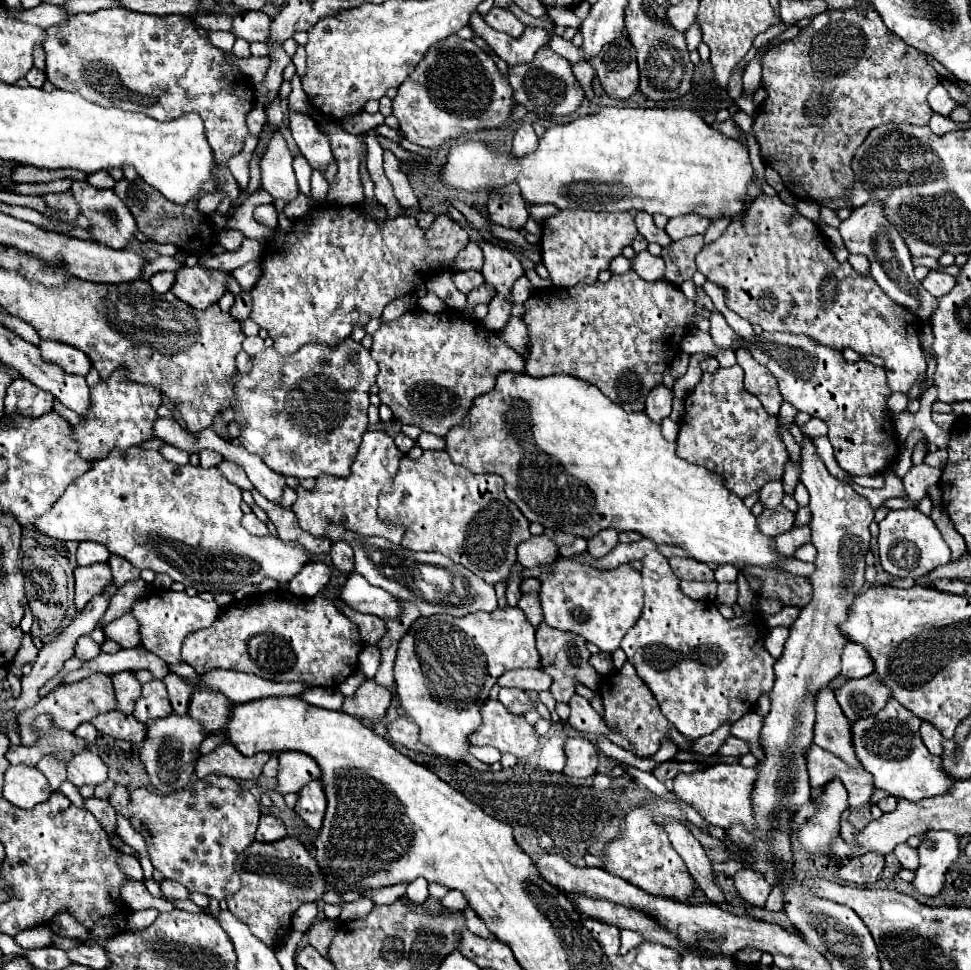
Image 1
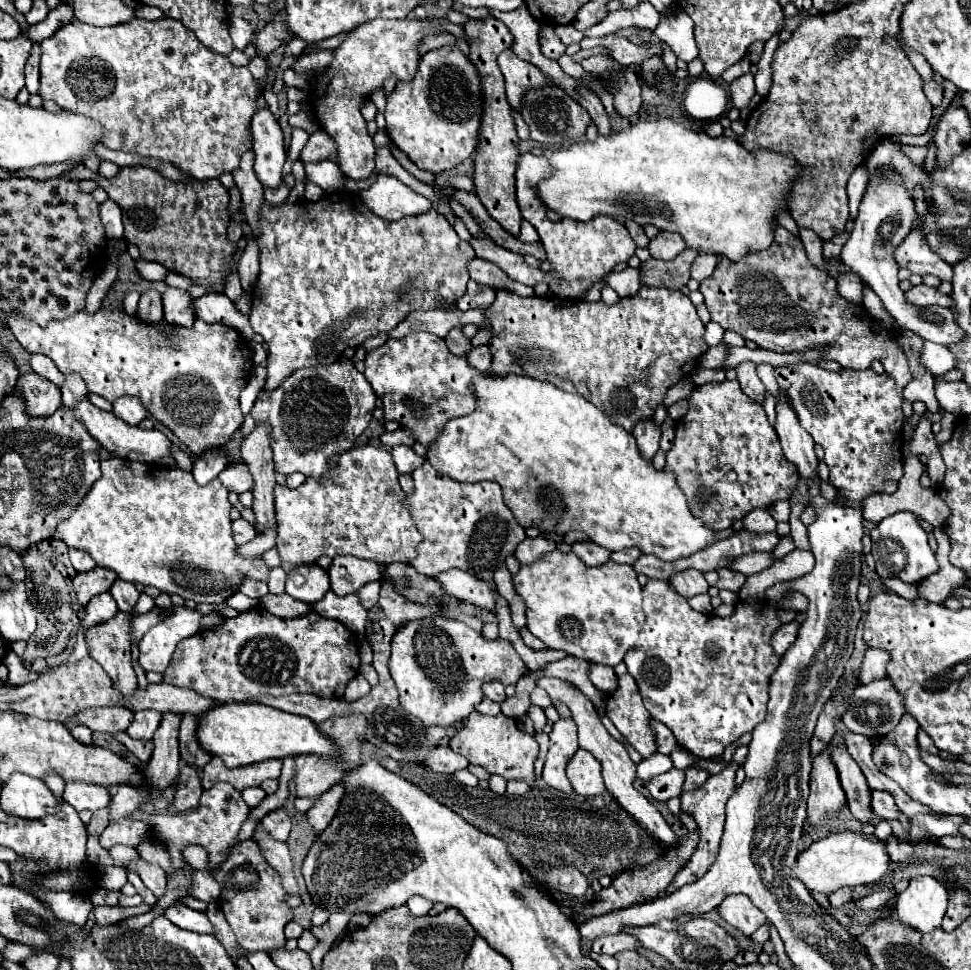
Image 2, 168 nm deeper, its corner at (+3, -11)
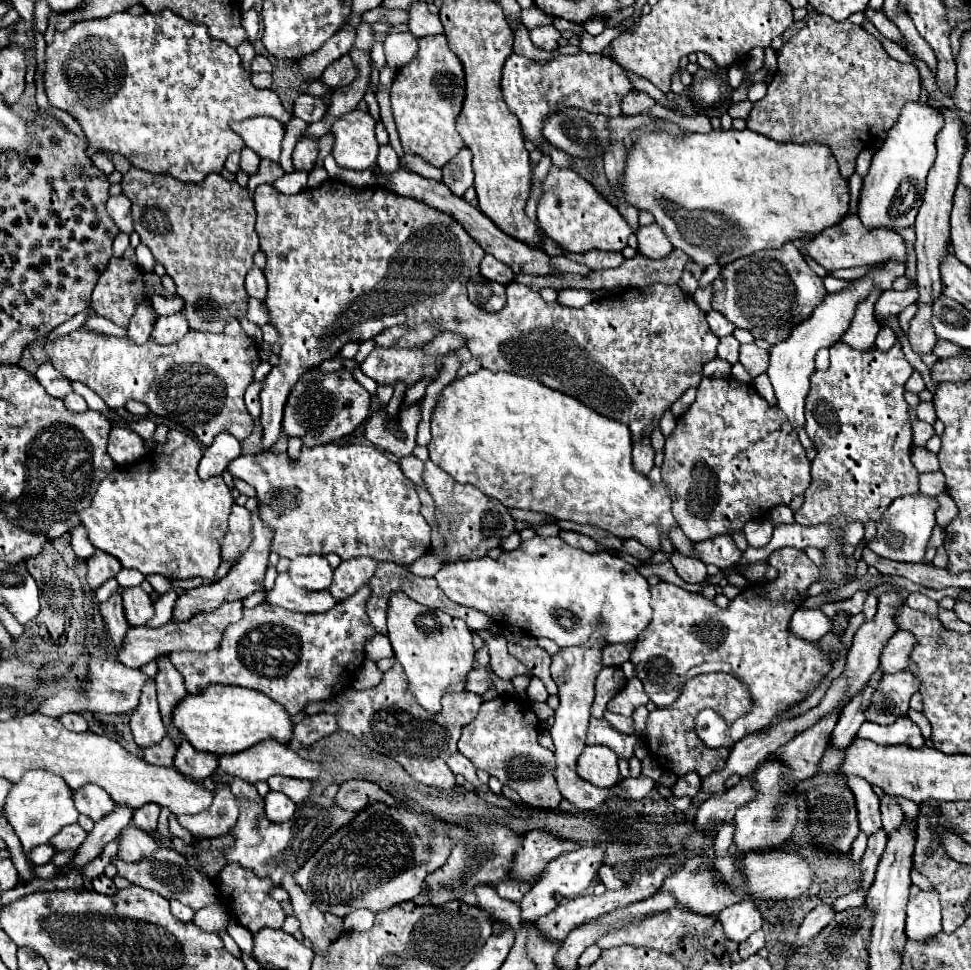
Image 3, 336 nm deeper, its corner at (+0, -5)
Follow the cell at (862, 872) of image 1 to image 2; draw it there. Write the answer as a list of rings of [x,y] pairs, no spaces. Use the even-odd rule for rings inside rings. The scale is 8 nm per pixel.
[[[840,887],[840,889],[836,889],[834,893],[830,893],[832,905],[834,905],[834,907],[840,907],[840,905],[852,901],[852,893],[854,893],[852,887]]]

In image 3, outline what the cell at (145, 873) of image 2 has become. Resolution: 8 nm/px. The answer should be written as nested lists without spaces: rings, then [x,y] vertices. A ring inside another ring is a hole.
[[[129,825],[119,833],[117,857],[121,857],[121,861],[133,863],[133,861],[141,861],[143,855],[153,855],[157,847],[159,845],[151,835],[137,829],[135,825]]]

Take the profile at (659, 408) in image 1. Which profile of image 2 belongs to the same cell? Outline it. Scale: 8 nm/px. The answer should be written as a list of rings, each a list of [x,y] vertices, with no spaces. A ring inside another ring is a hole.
[[[644,419],[644,421],[638,421],[636,423],[636,427],[634,427],[632,433],[636,437],[638,449],[642,451],[642,457],[652,459],[654,453],[658,451],[658,447],[660,447],[662,429],[654,423],[654,419]]]

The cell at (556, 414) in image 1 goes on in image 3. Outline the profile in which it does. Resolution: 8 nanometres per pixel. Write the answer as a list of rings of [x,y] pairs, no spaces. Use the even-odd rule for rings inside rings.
[[[479,369],[477,373],[471,373],[467,377],[455,379],[453,383],[449,383],[441,395],[437,397],[437,405],[433,409],[431,415],[431,443],[429,443],[429,459],[441,467],[445,473],[449,473],[455,481],[459,483],[469,483],[477,489],[481,489],[485,495],[499,499],[505,507],[517,507],[517,509],[531,509],[531,511],[539,511],[539,513],[547,513],[553,515],[557,519],[567,519],[567,521],[575,521],[575,523],[589,523],[595,527],[601,527],[621,539],[637,539],[641,541],[645,547],[659,551],[659,535],[661,533],[669,533],[669,529],[675,525],[675,517],[671,513],[671,497],[669,497],[669,489],[665,489],[663,483],[659,485],[651,485],[647,477],[641,477],[637,471],[633,471],[631,465],[631,435],[629,429],[617,421],[609,421],[607,417],[601,417],[599,413],[593,413],[589,407],[579,405],[577,399],[563,395],[559,391],[553,391],[529,377],[519,377],[513,373],[493,373],[487,369]]]

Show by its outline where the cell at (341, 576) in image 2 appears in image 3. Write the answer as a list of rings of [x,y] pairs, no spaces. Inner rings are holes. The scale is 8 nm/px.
[[[357,557],[353,561],[343,561],[335,573],[333,573],[333,583],[329,587],[329,593],[337,601],[345,601],[347,597],[355,595],[363,585],[369,583],[369,577],[373,577],[373,569],[377,567],[378,561],[373,561],[371,557]]]

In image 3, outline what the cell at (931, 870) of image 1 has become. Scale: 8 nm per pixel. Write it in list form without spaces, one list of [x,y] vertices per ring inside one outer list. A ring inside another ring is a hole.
[[[919,891],[915,899],[907,903],[905,935],[907,939],[927,943],[941,931],[941,903],[937,891]]]

